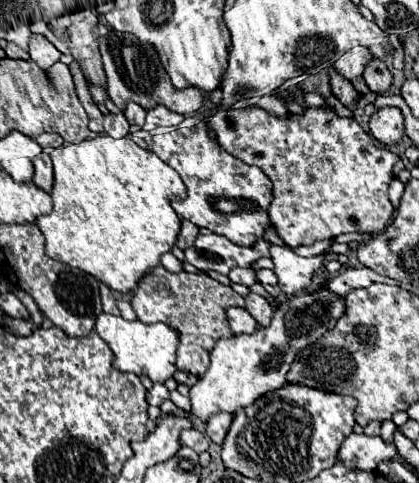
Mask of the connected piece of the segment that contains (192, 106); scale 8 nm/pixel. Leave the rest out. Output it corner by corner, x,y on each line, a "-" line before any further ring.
110,30
106,36
100,36
98,44
100,44
106,78
108,78
106,92
120,110
126,108
126,102
136,102
144,110
152,110
152,108
164,104
168,110
186,116
186,114
194,114
202,106
204,92
200,88
194,88
194,86
188,86
184,90
172,88
170,78
164,72
158,56
156,56
156,50
150,44
136,40
136,36
132,36
132,34
124,34
124,32
116,32
116,30

